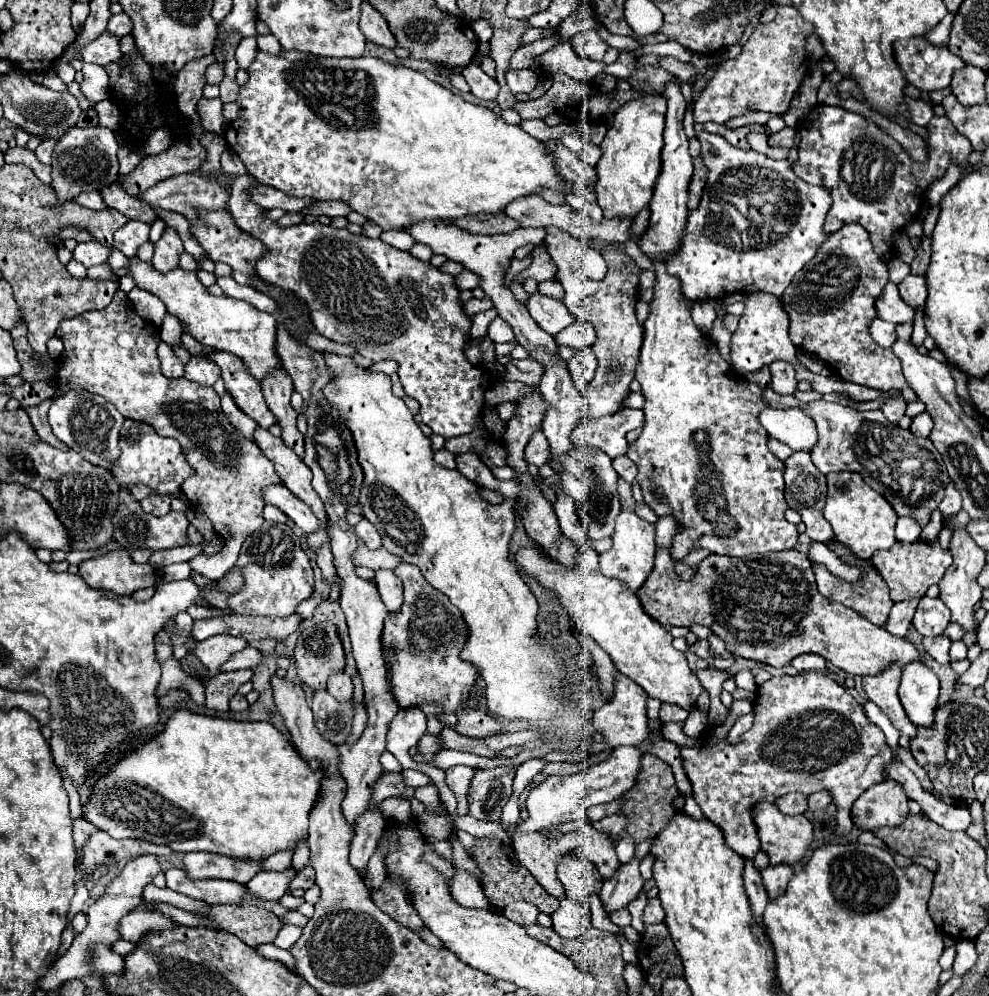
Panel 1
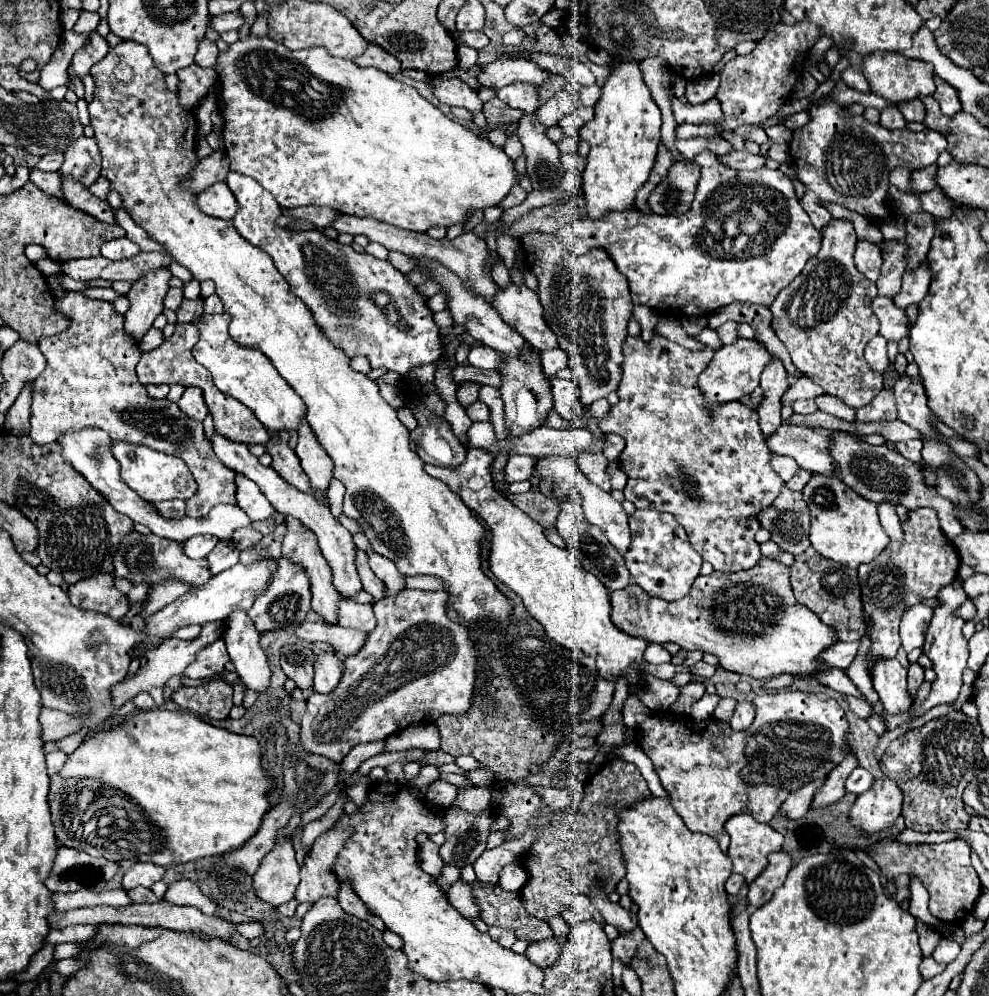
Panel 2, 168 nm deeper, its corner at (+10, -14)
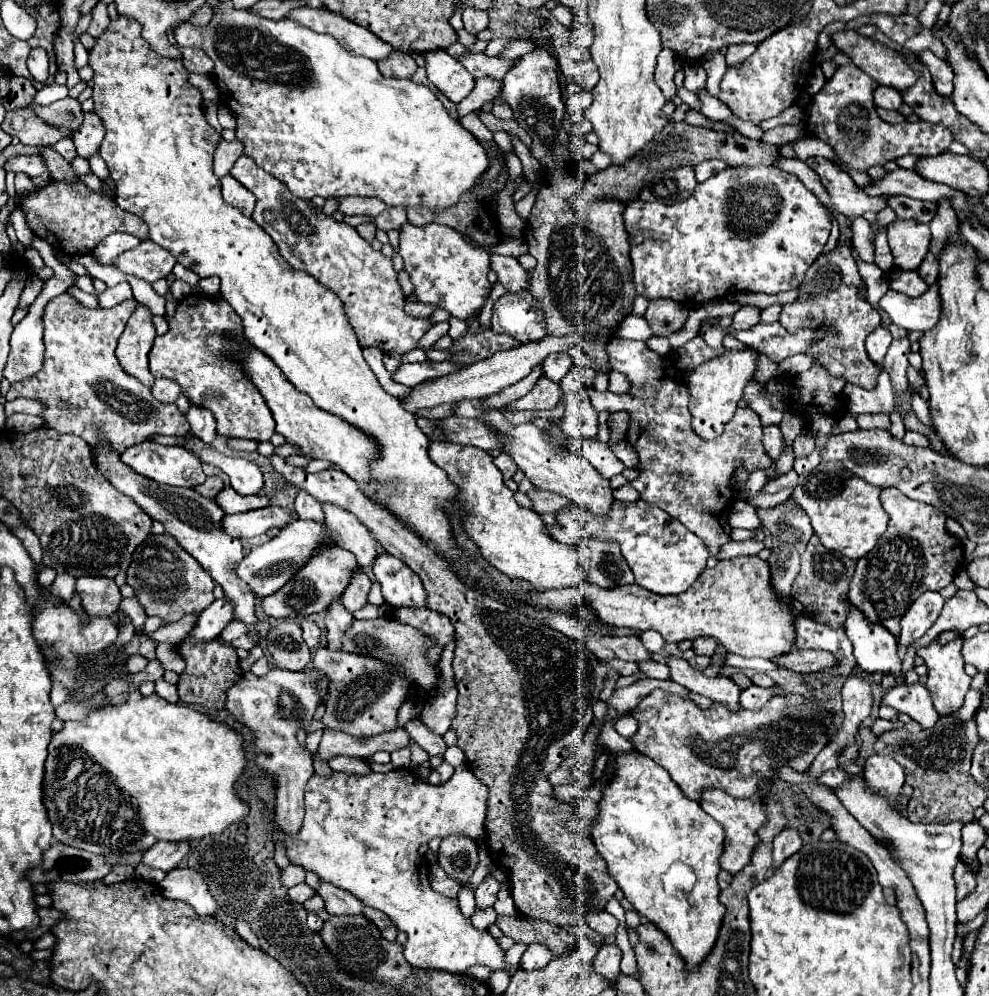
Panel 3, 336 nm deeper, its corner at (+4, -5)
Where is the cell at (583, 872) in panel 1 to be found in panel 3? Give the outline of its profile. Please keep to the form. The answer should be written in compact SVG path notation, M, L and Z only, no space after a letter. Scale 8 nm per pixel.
M591 910L591 912L585 916L585 920L587 920L587 924L589 924L595 932L599 932L601 936L615 934L615 932L617 932L617 926L619 926L617 918L611 916L607 910Z

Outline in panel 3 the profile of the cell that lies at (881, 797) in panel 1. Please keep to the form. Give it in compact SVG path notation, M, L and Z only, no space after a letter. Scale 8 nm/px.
M869 756L865 760L865 782L871 790L879 792L885 798L895 798L901 794L905 784L903 768L887 756Z

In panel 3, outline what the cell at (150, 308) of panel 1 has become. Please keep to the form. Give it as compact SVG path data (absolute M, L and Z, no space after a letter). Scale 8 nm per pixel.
M119 282L117 286L107 288L107 290L101 292L101 294L97 294L95 288L91 288L91 294L97 296L99 306L103 306L103 308L113 308L113 306L119 304L119 302L123 302L123 300L131 300L131 298L133 298L133 292L131 292L129 282Z

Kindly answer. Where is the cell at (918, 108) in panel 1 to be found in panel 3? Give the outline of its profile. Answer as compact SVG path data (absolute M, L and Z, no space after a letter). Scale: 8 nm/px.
M879 86L873 94L873 100L875 100L875 106L887 108L887 110L899 110L899 106L903 104L901 92L889 86Z

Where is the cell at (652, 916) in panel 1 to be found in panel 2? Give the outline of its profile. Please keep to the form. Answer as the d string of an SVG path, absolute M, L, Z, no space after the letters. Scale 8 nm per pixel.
M637 927L637 931L629 933L629 935L619 935L613 943L611 943L611 955L615 959L621 959L623 963L629 963L635 955L637 945L643 941L643 931Z

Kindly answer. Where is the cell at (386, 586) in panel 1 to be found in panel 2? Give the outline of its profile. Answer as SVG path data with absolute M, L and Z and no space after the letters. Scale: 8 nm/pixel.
M357 549L355 553L357 553L357 557L355 557L355 565L357 565L357 573L359 573L361 583L363 583L363 591L371 593L371 595L373 595L373 601L383 599L385 585L383 585L383 583L373 575L373 571L369 569L369 565L367 565L367 561L369 561L369 559L367 559L367 553L361 551L361 549Z

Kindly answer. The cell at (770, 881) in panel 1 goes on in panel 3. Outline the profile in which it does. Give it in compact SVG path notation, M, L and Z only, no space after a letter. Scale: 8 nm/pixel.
M785 828L773 838L773 870L777 870L789 856L801 848L801 836L793 828Z

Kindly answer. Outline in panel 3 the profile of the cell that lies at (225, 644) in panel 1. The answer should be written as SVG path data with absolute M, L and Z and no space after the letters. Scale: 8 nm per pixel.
M229 622L225 626L225 630L219 634L217 638L221 644L227 644L227 646L233 646L233 648L245 648L245 650L251 650L251 642L247 642L247 630L243 630L243 624L241 622Z

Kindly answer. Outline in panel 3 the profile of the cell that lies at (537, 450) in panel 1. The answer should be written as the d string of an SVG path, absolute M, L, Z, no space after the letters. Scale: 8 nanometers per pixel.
M501 452L493 462L495 462L495 466L503 472L503 478L505 478L505 480L513 478L513 474L517 472L517 464L513 462L513 458L511 458L507 452Z

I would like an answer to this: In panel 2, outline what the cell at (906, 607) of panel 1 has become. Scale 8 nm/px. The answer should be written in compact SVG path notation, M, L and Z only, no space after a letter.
M837 643L829 649L825 649L821 653L821 659L825 659L825 663L829 663L831 669L841 669L841 671L847 671L849 663L853 661L853 657L857 655L857 647L859 643Z

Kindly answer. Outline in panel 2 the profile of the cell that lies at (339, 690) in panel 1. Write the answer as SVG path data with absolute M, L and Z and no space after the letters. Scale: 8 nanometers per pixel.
M315 653L315 691L317 693L331 693L339 679L341 679L341 661L337 659L335 653Z

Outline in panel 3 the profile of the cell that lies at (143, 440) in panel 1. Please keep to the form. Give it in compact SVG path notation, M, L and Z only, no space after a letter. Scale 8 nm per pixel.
M147 440L147 442L141 442L141 444L135 444L135 446L127 448L121 454L121 462L125 462L137 474L141 474L145 478L151 478L159 484L167 484L167 486L195 488L195 486L203 484L203 480L207 478L203 468L201 468L201 460L191 450L185 450L181 446L161 446L153 440Z

